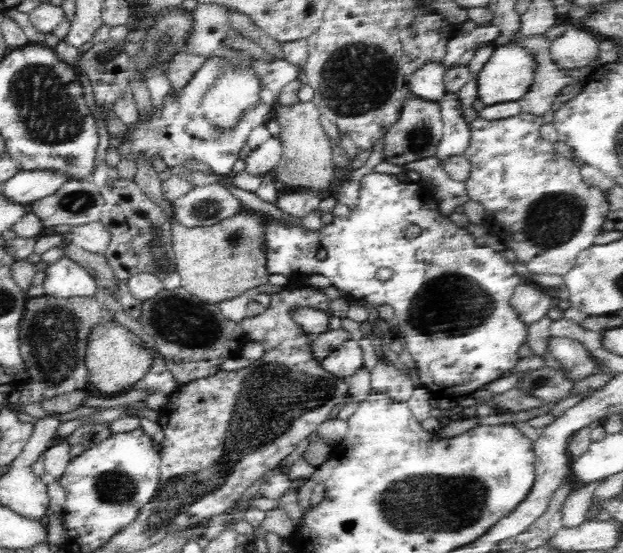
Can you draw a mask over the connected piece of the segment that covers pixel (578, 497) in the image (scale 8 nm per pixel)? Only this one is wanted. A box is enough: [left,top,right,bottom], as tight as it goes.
[562,479,605,528]

